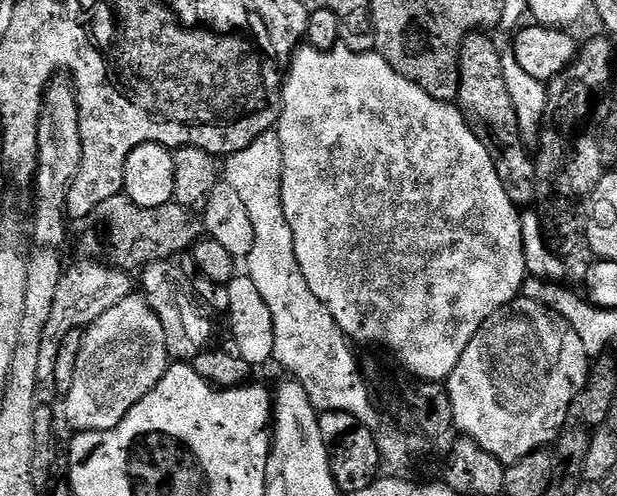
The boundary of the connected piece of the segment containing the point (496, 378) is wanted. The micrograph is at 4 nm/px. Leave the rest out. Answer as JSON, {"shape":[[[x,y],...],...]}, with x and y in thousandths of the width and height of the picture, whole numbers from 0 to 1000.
{"shape":[[[849,599],[835,601],[783,647],[776,671],[763,679],[763,696],[750,704],[744,736],[737,736],[726,760],[734,859],[752,883],[789,905],[809,931],[833,933],[854,921],[854,913],[901,895],[903,873],[912,849],[919,849],[919,825],[925,825],[932,800],[948,782],[956,754],[958,720],[927,655],[888,619]]]}

